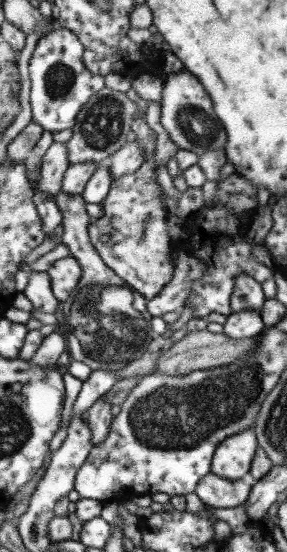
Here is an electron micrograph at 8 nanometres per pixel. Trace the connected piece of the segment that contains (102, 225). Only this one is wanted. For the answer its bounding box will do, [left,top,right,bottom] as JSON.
[89,101,181,300]

